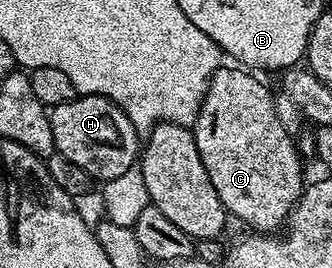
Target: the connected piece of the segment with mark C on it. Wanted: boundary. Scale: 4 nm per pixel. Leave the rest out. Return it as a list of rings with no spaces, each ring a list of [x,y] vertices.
[[[240,66],[232,67],[236,68],[217,68],[208,83],[194,125],[198,154],[202,154],[202,166],[206,166],[206,174],[210,174],[210,182],[214,182],[214,190],[218,190],[218,198],[222,198],[225,212],[235,219],[237,216],[257,233],[272,234],[285,227],[293,208],[300,202],[300,193],[306,187],[306,179],[300,173],[300,156],[292,141],[295,140],[293,133],[288,132],[286,126],[278,122],[278,114],[274,114],[273,89],[268,89],[256,77],[259,75]]]

